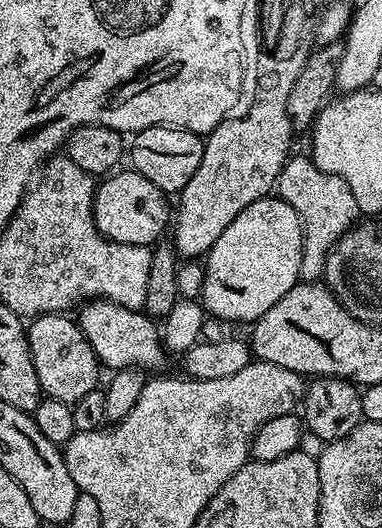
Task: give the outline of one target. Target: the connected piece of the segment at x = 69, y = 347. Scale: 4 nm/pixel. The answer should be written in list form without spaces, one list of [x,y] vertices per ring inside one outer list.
[[[45,312],[29,321],[26,337],[32,354],[32,366],[36,366],[36,378],[40,378],[43,397],[73,405],[84,394],[99,387],[100,361],[92,350],[77,319],[56,312]]]

